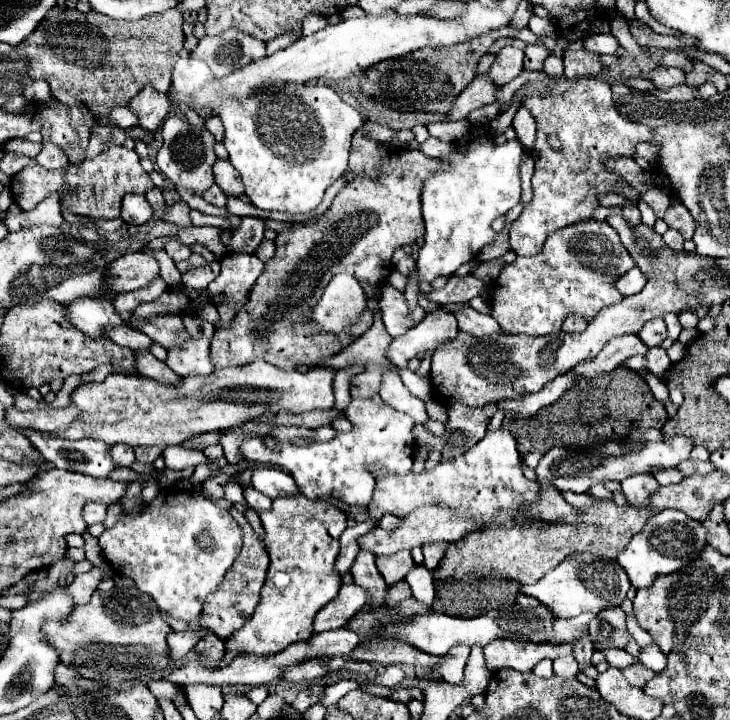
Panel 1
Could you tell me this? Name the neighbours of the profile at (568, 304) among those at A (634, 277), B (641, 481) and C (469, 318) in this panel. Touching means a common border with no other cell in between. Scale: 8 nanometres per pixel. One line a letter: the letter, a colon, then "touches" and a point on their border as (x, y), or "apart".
A: touches (619, 278)
B: apart
C: touches (497, 323)

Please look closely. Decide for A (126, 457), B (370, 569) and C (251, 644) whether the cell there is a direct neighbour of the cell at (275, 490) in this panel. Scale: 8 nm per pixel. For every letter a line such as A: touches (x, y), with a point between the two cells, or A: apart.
A: apart
B: apart
C: touches (285, 495)

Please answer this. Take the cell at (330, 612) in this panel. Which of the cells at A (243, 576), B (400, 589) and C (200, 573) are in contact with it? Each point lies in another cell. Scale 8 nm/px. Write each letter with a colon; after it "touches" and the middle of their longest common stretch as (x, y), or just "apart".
A: apart
B: apart
C: apart

